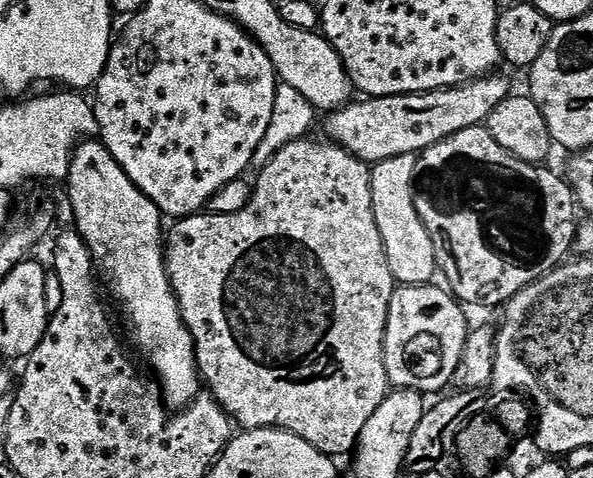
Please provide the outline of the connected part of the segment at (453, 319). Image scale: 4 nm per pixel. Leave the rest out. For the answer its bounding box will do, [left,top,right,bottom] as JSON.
[386,283,472,395]

